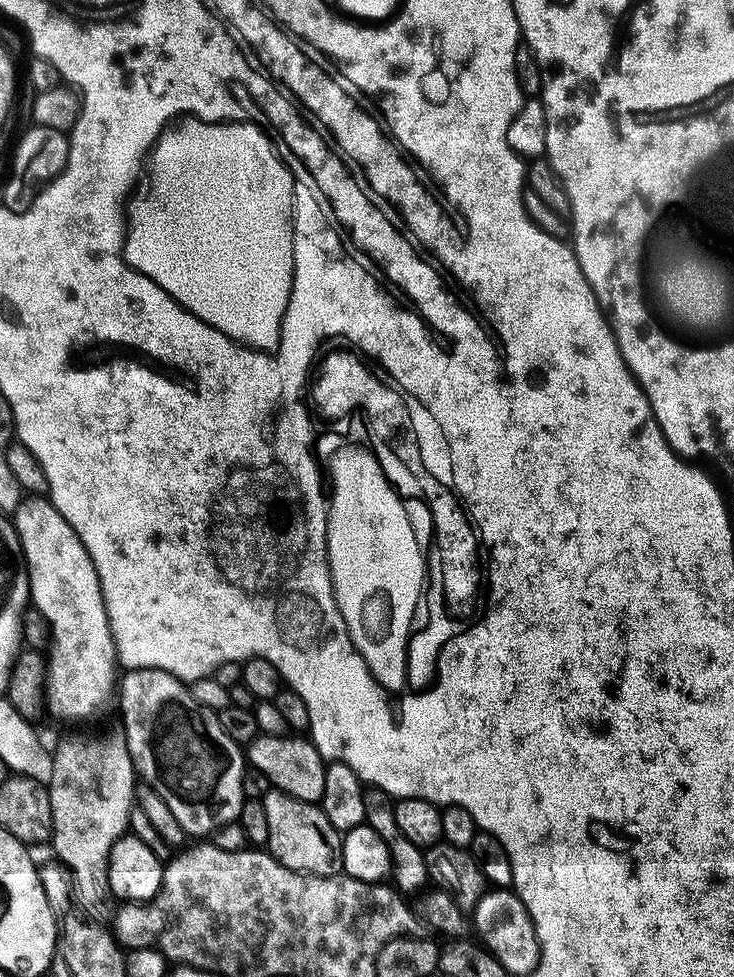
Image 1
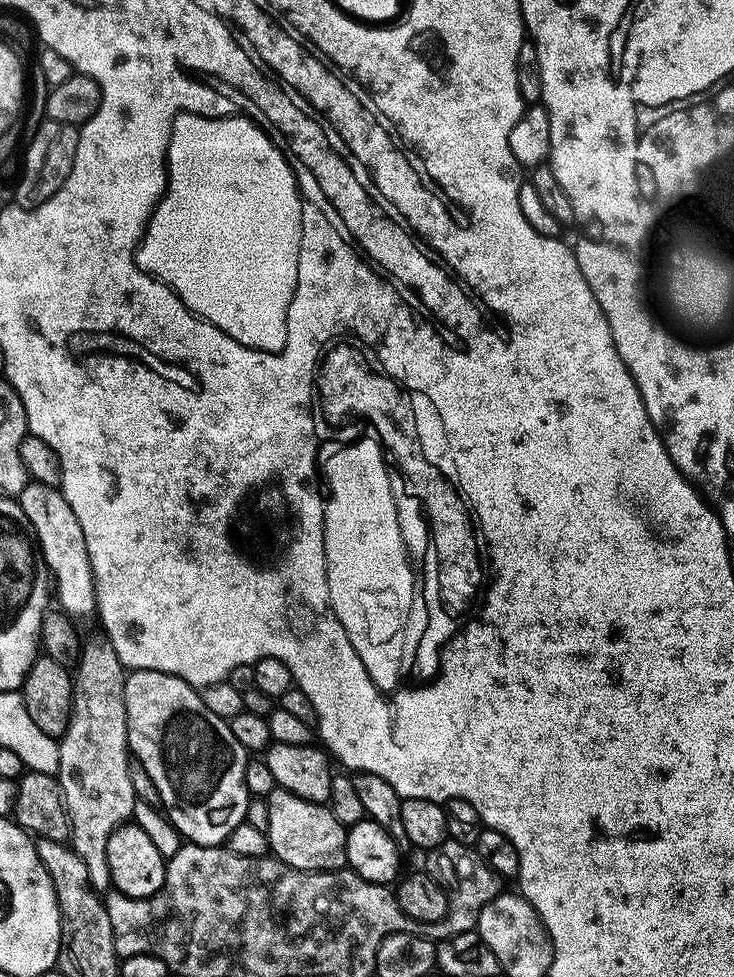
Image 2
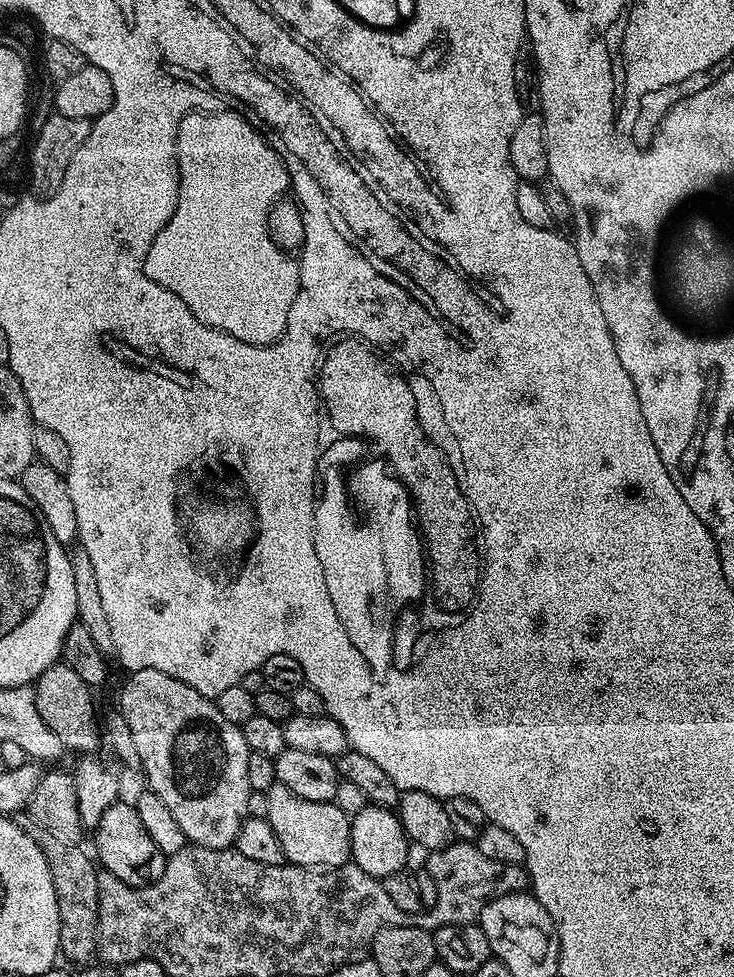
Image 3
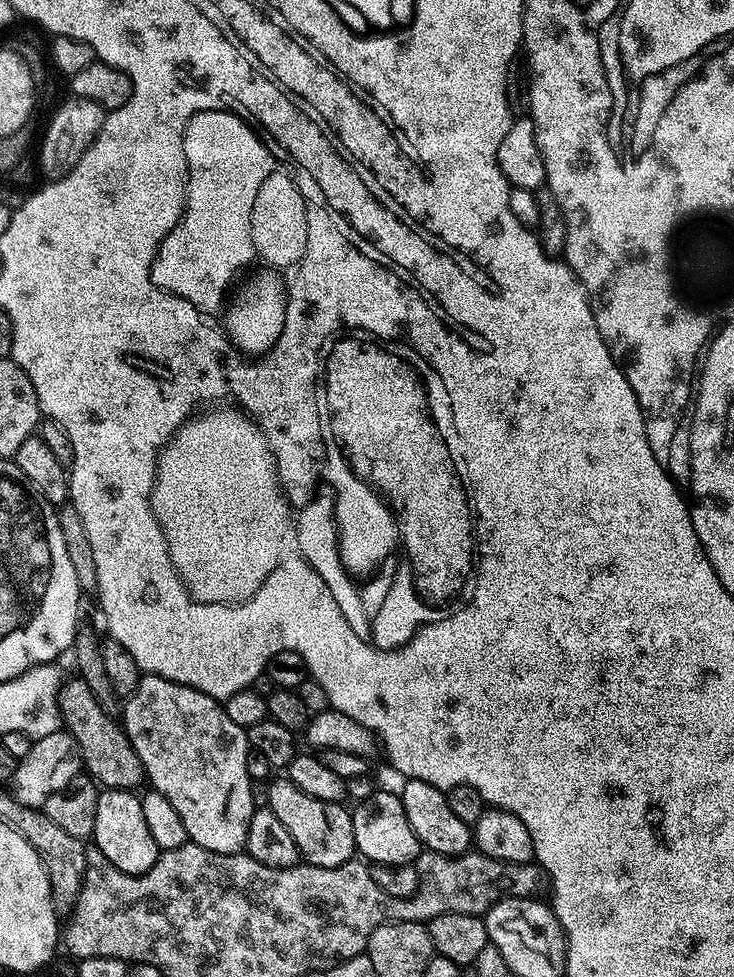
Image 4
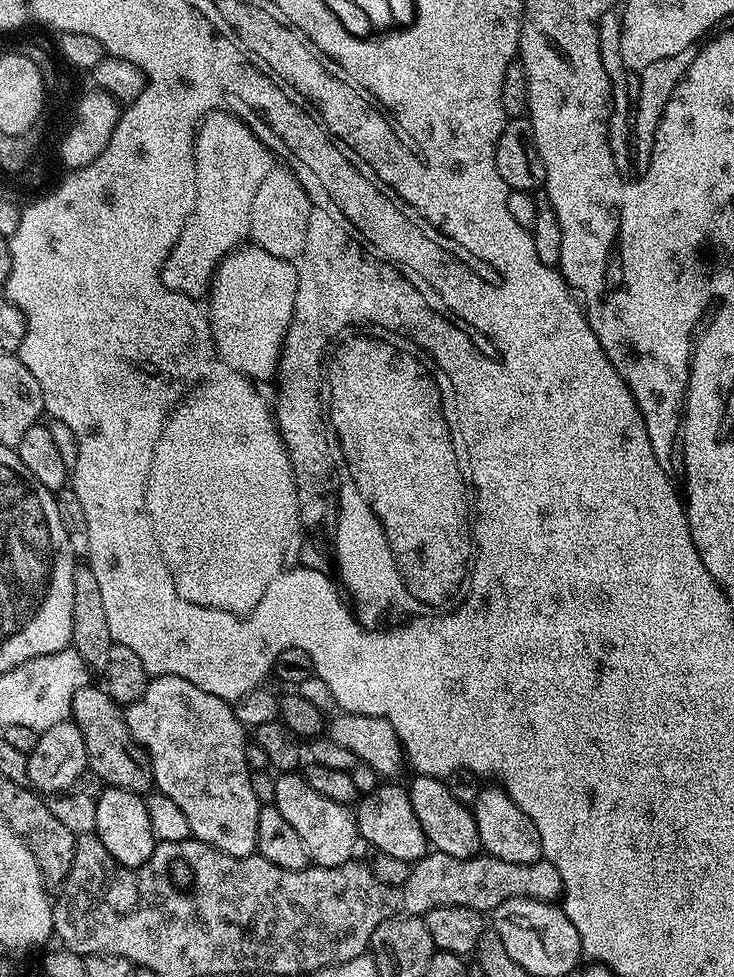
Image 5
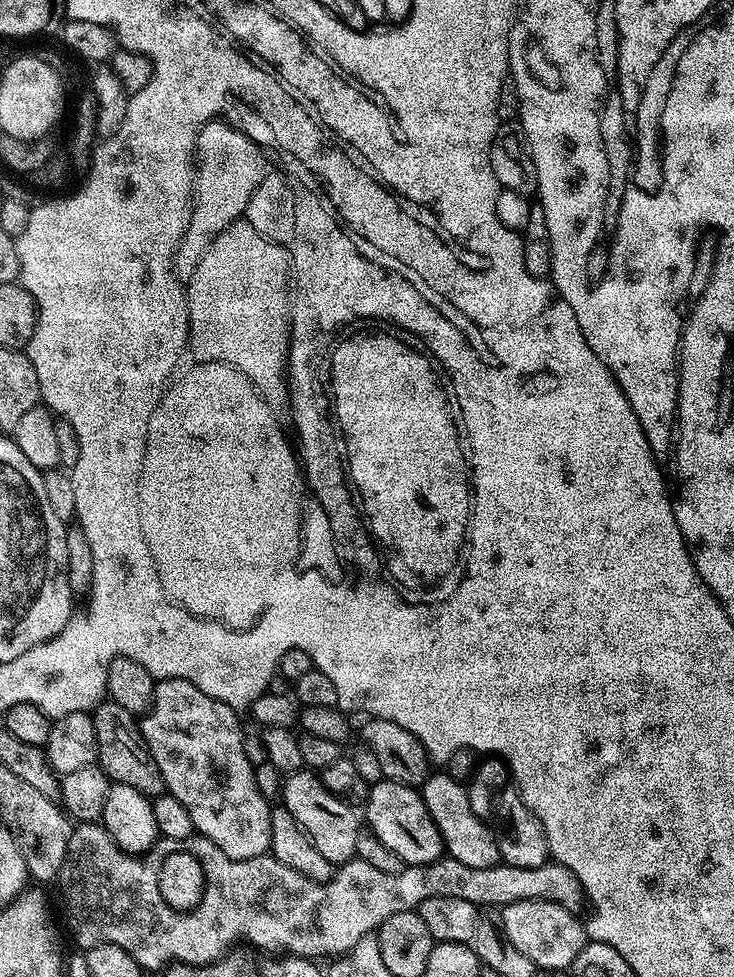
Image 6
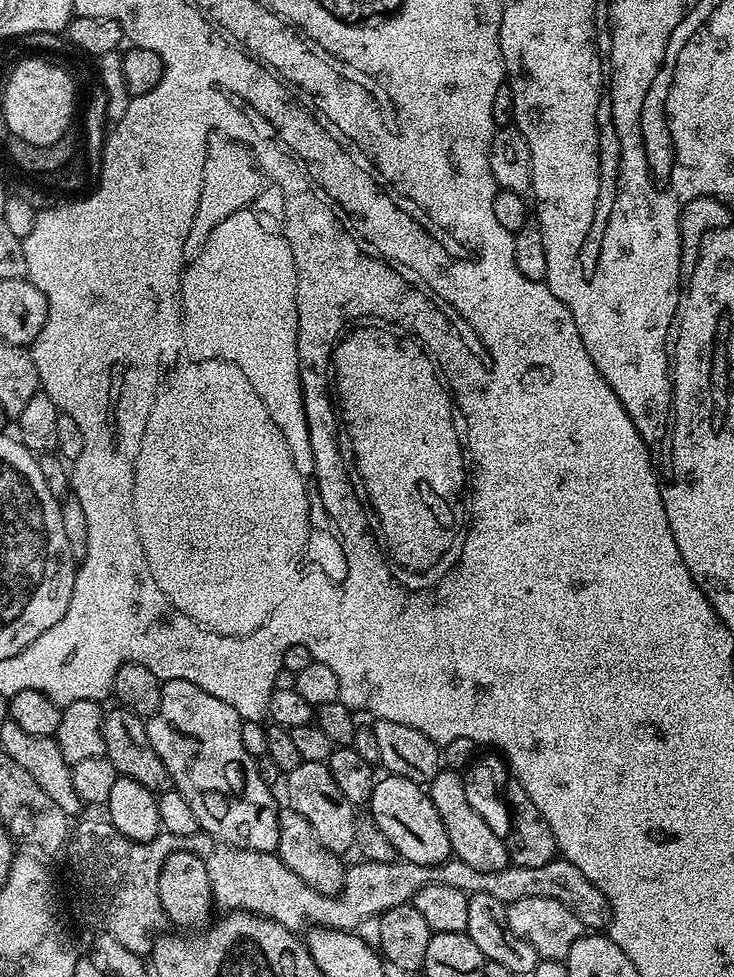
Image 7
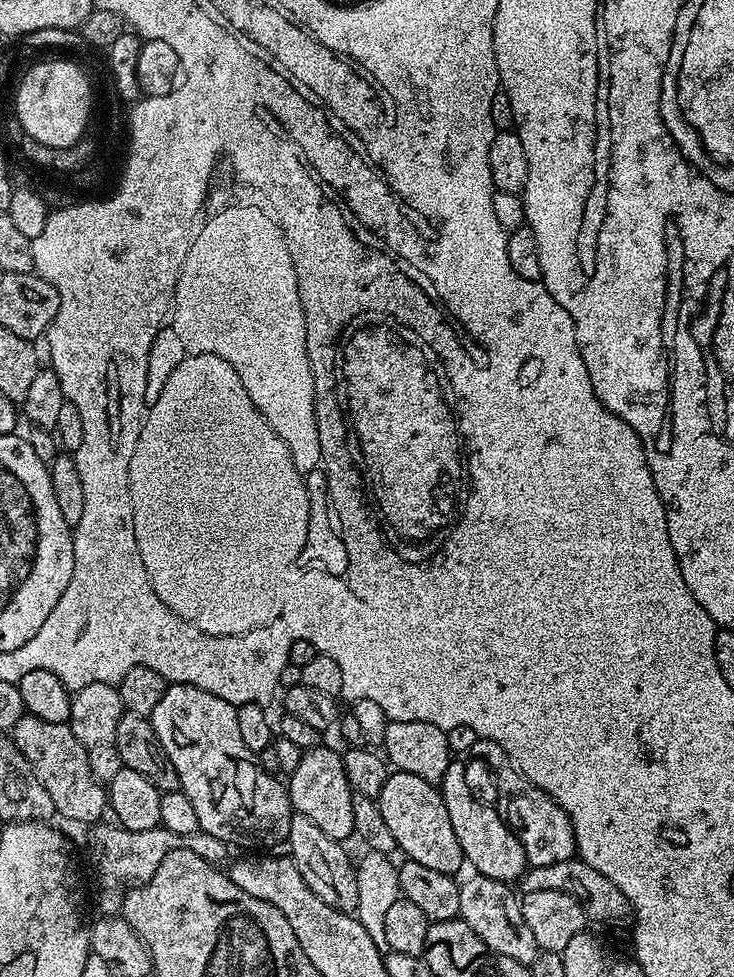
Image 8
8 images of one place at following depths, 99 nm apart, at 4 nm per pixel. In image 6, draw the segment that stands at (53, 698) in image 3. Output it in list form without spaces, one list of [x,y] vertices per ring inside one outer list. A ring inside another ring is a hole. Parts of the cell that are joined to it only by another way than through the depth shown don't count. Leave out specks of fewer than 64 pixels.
[[[110,699],[97,703],[91,717],[94,722],[96,758],[102,771],[108,775],[109,781],[112,784],[134,786],[134,790],[149,798],[165,795],[162,770],[158,770],[158,762],[154,762],[154,754],[150,754],[148,743],[140,733],[137,717],[122,710],[122,706]]]

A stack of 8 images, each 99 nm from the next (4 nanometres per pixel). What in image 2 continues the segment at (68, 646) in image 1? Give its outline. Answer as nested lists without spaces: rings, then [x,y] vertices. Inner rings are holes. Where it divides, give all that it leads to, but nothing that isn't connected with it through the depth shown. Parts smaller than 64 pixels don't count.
[[[30,482],[18,499],[27,527],[54,579],[54,596],[57,601],[60,599],[59,607],[69,614],[95,613],[96,584],[92,581],[86,537],[83,536],[82,526],[78,526],[78,518],[74,518],[74,510],[70,510],[70,502],[66,502],[64,493],[51,484]]]

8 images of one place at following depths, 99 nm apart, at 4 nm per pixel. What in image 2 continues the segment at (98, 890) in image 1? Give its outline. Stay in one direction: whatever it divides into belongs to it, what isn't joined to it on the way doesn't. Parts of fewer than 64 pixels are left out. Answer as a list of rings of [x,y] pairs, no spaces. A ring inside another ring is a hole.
[[[95,630],[85,635],[80,662],[75,665],[72,682],[72,717],[60,741],[58,779],[68,811],[70,846],[86,862],[92,887],[104,890],[110,884],[106,862],[106,842],[121,824],[132,820],[137,799],[130,783],[130,749],[126,722],[126,669],[118,658],[110,638]]]

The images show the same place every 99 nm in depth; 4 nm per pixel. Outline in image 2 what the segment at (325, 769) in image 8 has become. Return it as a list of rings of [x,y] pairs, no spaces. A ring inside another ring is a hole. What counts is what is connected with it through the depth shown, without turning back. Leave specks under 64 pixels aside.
[[[276,787],[266,798],[270,810],[268,847],[271,855],[303,872],[336,872],[348,862],[348,828],[334,818],[331,807],[298,798]]]

